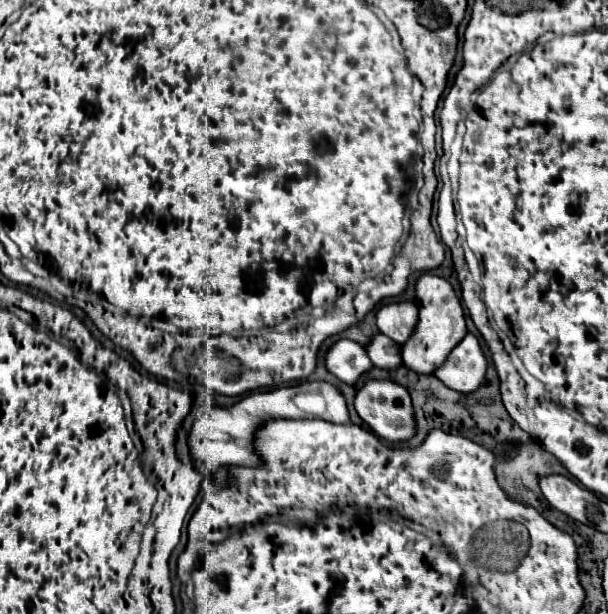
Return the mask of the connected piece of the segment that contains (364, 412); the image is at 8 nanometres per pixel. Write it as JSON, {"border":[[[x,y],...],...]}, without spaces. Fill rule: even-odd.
{"border":[[[370,379],[362,385],[362,389],[358,389],[356,399],[354,399],[354,407],[358,411],[358,415],[362,417],[362,421],[382,439],[398,443],[398,441],[406,441],[410,437],[414,437],[416,433],[416,423],[414,423],[414,409],[410,403],[410,395],[408,391],[388,379]]]}

